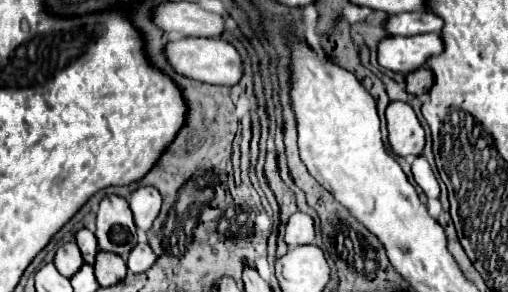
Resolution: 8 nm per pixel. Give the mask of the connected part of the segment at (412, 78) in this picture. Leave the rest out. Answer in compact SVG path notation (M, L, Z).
M416 69L416 71L406 75L406 91L410 95L416 95L416 97L426 95L430 91L432 83L434 83L434 79L432 79L432 73L428 69Z

